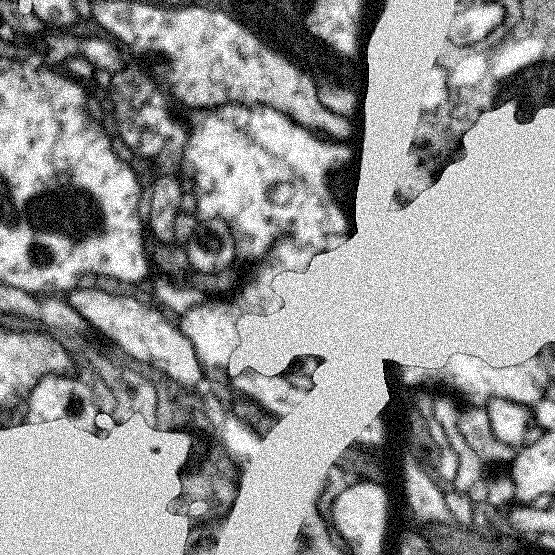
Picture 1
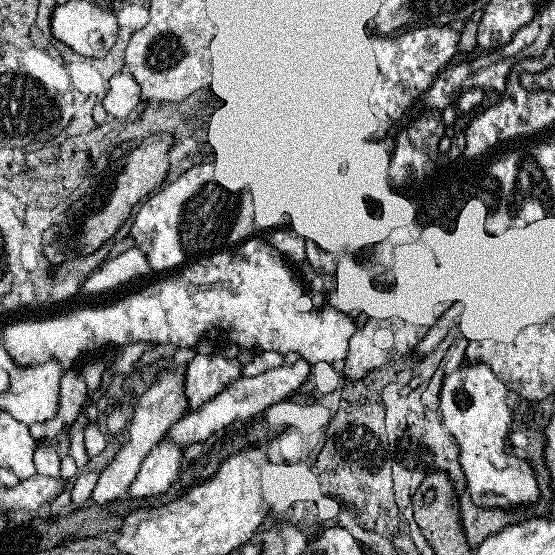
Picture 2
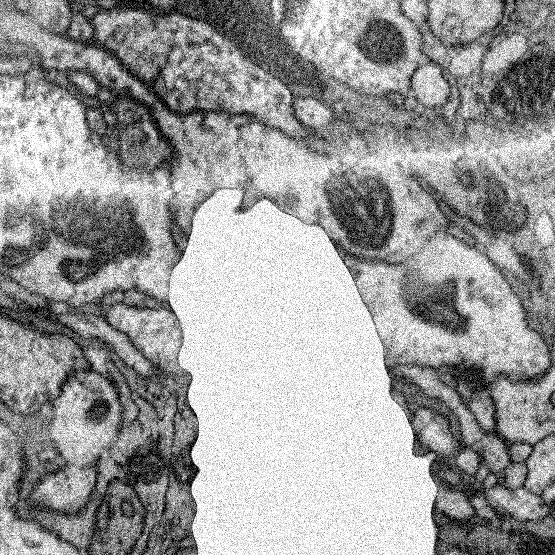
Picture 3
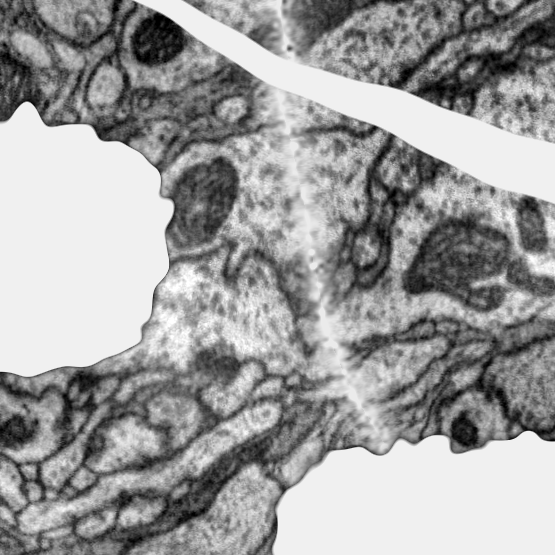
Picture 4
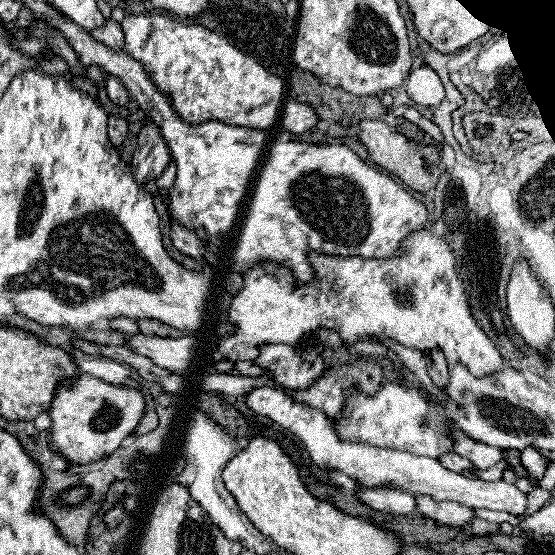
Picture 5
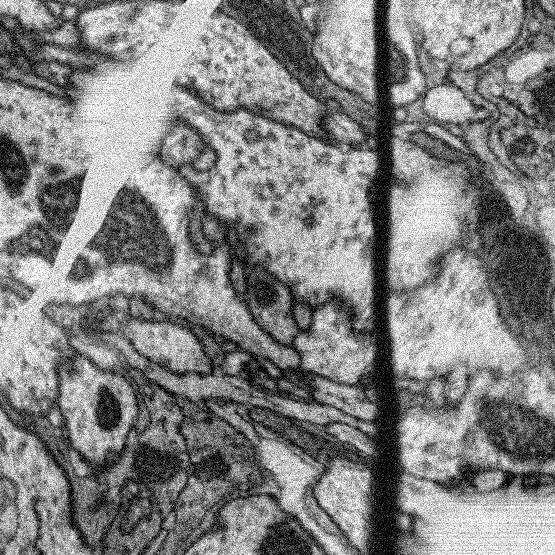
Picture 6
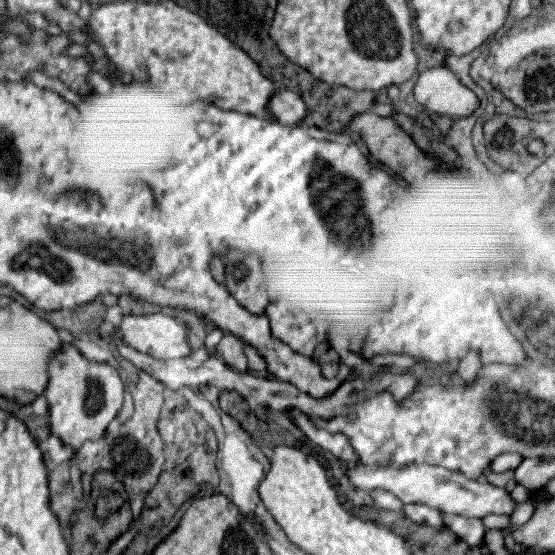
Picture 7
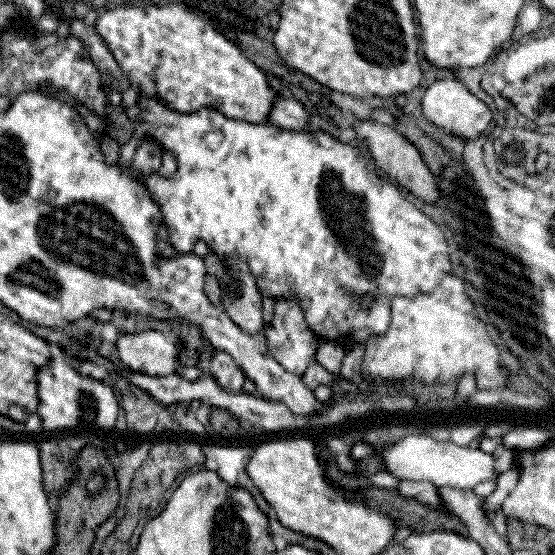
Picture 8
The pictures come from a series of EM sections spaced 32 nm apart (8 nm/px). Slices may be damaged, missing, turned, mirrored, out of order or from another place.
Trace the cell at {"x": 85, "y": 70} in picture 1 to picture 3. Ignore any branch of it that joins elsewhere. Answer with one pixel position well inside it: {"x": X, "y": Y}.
{"x": 86, "y": 83}

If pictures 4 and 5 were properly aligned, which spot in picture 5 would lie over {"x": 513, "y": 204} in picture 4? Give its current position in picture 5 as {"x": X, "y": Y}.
{"x": 49, "y": 192}

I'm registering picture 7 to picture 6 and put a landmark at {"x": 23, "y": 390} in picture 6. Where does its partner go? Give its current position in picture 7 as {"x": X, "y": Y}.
{"x": 15, "y": 385}

